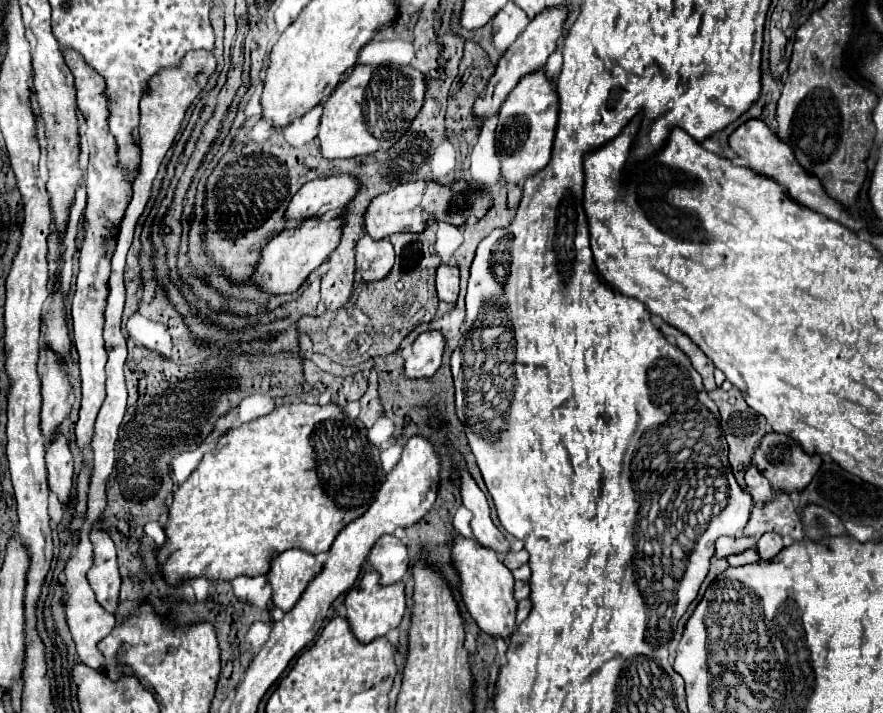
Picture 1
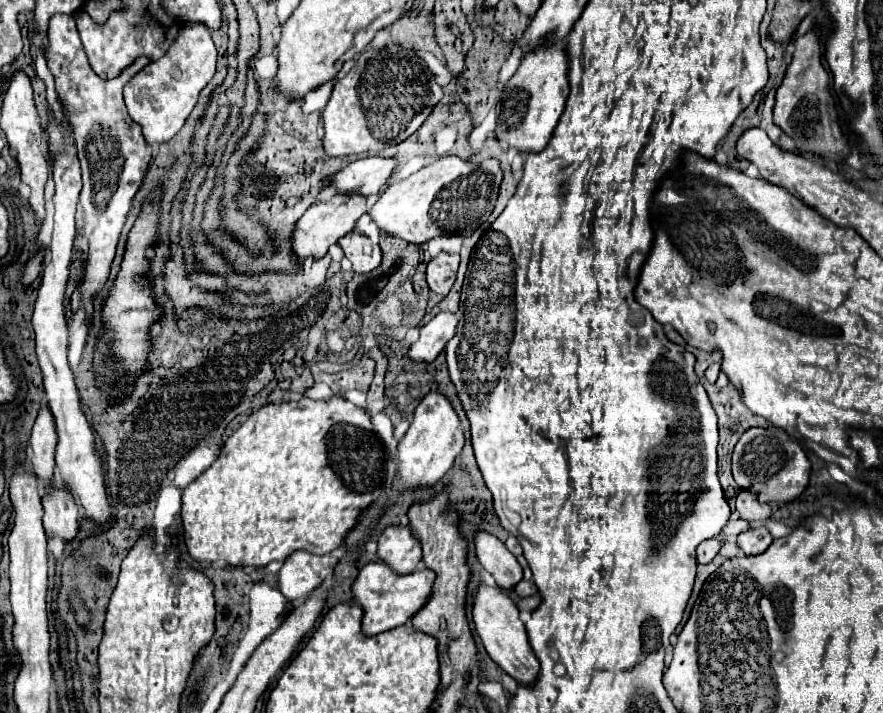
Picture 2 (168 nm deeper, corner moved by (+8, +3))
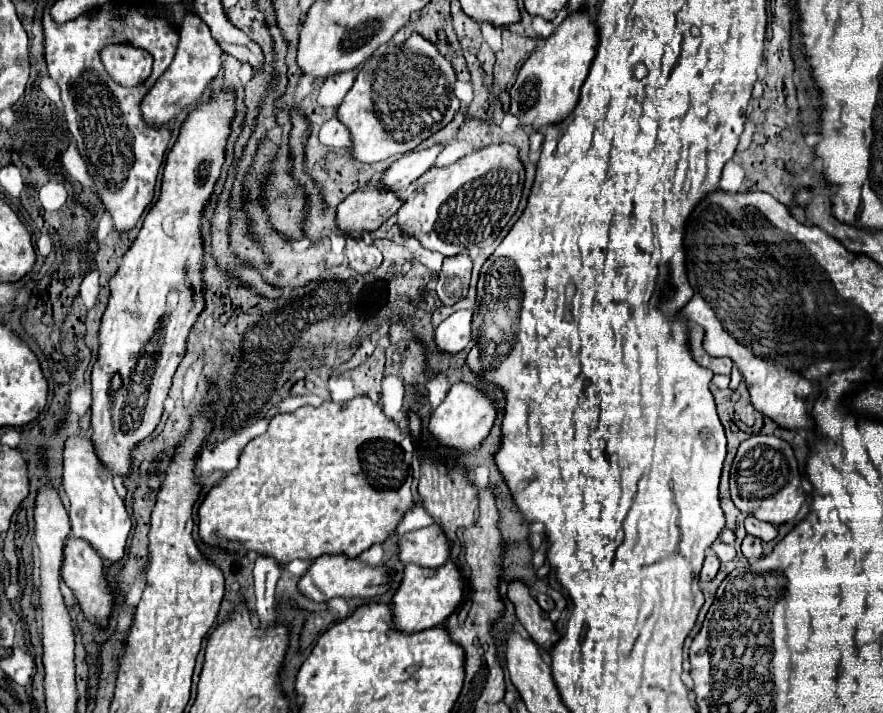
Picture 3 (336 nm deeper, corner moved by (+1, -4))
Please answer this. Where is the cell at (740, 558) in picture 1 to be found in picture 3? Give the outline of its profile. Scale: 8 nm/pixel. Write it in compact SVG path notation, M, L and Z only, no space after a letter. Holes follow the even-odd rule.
M715 540L711 548L713 548L713 552L715 552L716 556L722 563L731 561L736 555L735 548L730 544L721 542L721 540Z

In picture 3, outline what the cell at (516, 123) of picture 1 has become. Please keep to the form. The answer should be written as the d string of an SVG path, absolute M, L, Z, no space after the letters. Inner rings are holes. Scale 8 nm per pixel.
M575 12L575 14L569 14L569 16L559 24L557 32L555 32L551 38L547 38L547 40L529 56L529 60L521 66L521 70L519 70L519 74L517 74L517 80L515 80L515 84L511 86L511 90L509 90L509 94L511 94L509 112L519 118L521 126L531 126L531 132L539 132L539 130L543 130L545 126L553 126L553 124L561 122L563 116L577 106L579 90L581 90L581 84L583 84L585 78L587 78L591 60L593 60L593 56L595 56L595 48L597 48L597 28L595 28L595 22L593 22L593 14L591 14L591 12Z

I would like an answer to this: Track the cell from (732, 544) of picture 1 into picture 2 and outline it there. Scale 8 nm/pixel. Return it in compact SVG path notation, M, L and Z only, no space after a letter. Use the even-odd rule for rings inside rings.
M706 539L696 549L696 561L702 563L702 565L710 563L718 555L718 549L720 549L720 541L718 539Z

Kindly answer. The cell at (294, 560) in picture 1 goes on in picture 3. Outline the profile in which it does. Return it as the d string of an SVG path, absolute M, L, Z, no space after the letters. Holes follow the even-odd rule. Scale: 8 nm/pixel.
M343 554L337 556L319 556L311 562L305 576L297 582L297 588L303 596L307 596L313 602L327 602L331 598L373 598L379 594L379 586L389 580L387 568L369 568L359 558L347 558Z

